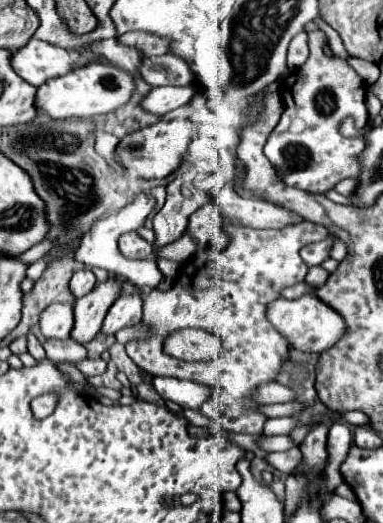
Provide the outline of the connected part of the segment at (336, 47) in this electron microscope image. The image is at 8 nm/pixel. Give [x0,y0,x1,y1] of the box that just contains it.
[314,18,349,59]

